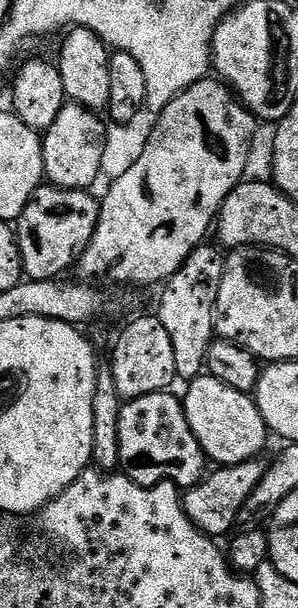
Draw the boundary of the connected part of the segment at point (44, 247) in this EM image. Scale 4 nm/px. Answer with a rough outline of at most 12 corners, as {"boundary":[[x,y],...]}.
{"boundary":[[43,184],[16,220],[31,282],[63,277],[88,248],[100,202]]}

